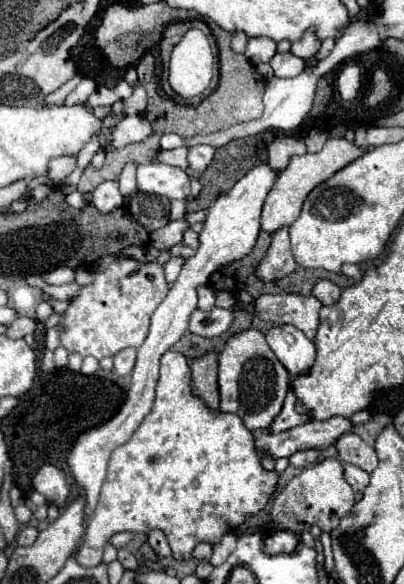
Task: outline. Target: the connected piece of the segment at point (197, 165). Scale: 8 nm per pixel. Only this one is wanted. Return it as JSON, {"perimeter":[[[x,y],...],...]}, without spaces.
{"perimeter":[[[208,144],[188,148],[188,164],[196,176],[200,176],[206,170],[206,166],[212,162],[212,156],[214,156],[214,148]]]}

